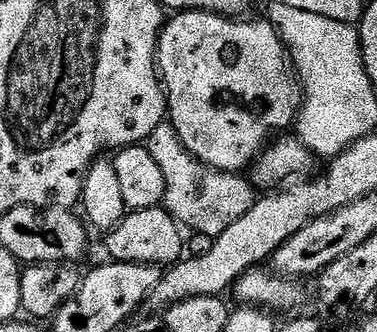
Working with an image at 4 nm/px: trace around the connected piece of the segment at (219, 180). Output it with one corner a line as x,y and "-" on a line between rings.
165,123
154,127
146,142
146,148
150,155
154,155
154,163
158,163
162,179
166,179
163,208
167,209
185,230
215,237
230,222
237,221
242,215
246,215
246,211
250,211
250,207
254,207
258,193
251,180
240,173
223,173
221,169
212,169
199,161
193,153
186,151
172,124

